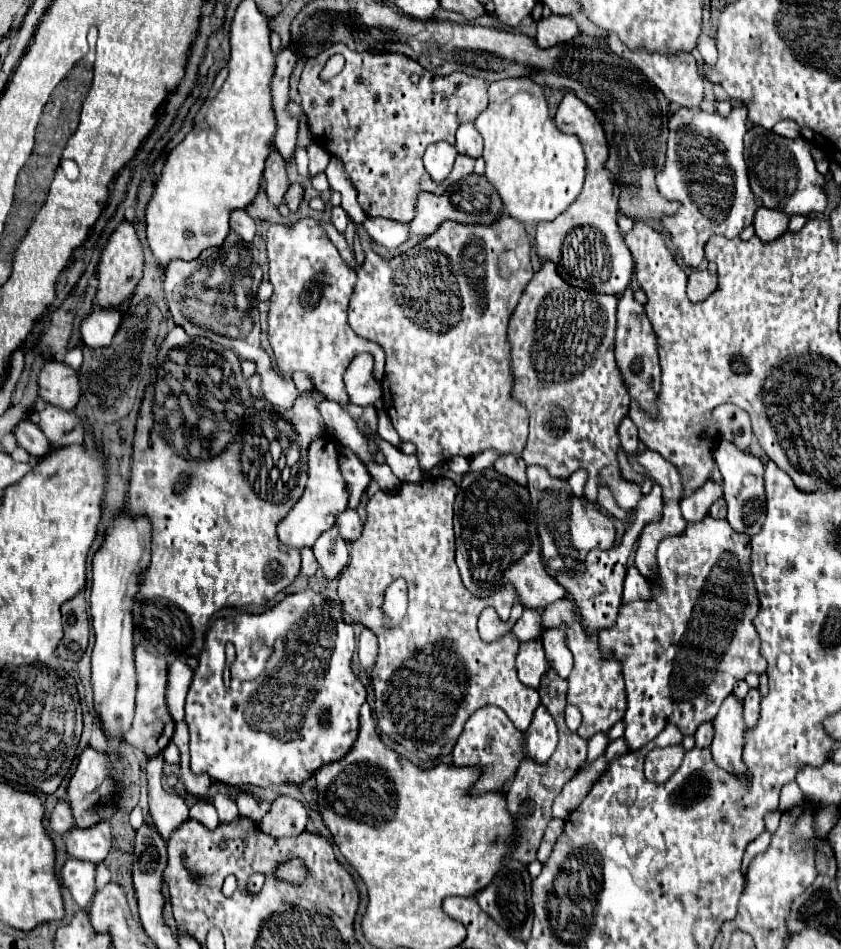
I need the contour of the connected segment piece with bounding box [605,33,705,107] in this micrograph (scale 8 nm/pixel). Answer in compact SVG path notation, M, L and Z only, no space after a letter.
M609 35L605 37L605 43L611 47L611 51L615 55L619 55L621 59L633 63L637 69L641 69L655 85L657 89L661 89L665 93L665 97L671 101L671 103L677 103L681 107L699 107L699 103L703 101L703 85L705 85L705 77L697 64L693 55L689 53L679 53L679 55L673 55L673 57L667 57L667 55L659 55L659 53L649 53L649 51L629 51L619 39L617 35Z

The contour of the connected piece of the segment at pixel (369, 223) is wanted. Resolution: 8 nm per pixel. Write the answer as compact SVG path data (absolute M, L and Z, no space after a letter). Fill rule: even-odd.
M365 219L363 221L365 231L371 235L371 239L387 249L397 249L409 235L407 225L393 223L389 219Z

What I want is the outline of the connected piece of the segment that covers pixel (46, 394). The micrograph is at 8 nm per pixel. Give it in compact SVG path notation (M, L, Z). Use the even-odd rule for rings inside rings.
M47 361L39 373L39 397L57 409L71 411L79 401L77 373L59 361Z

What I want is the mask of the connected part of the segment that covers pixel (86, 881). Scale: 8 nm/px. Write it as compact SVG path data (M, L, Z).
M67 859L61 869L61 883L71 893L73 901L87 909L95 893L95 865L79 859Z

